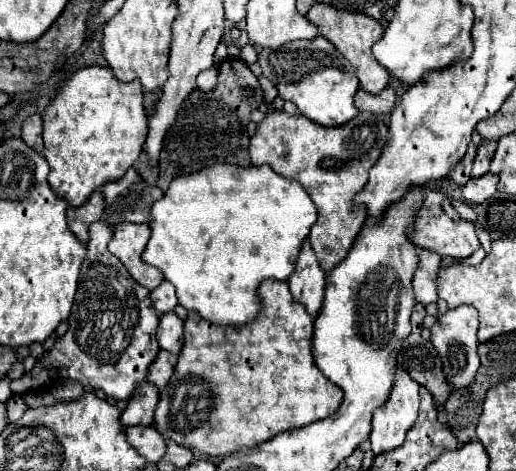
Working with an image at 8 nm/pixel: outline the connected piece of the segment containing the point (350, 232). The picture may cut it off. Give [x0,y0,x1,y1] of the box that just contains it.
[248,110,386,272]

